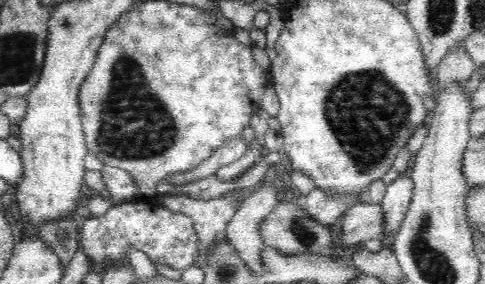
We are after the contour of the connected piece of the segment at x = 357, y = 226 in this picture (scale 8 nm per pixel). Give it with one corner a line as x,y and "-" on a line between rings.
360,203
343,216
342,246
358,248
370,239
383,238
386,229
387,218
381,204

